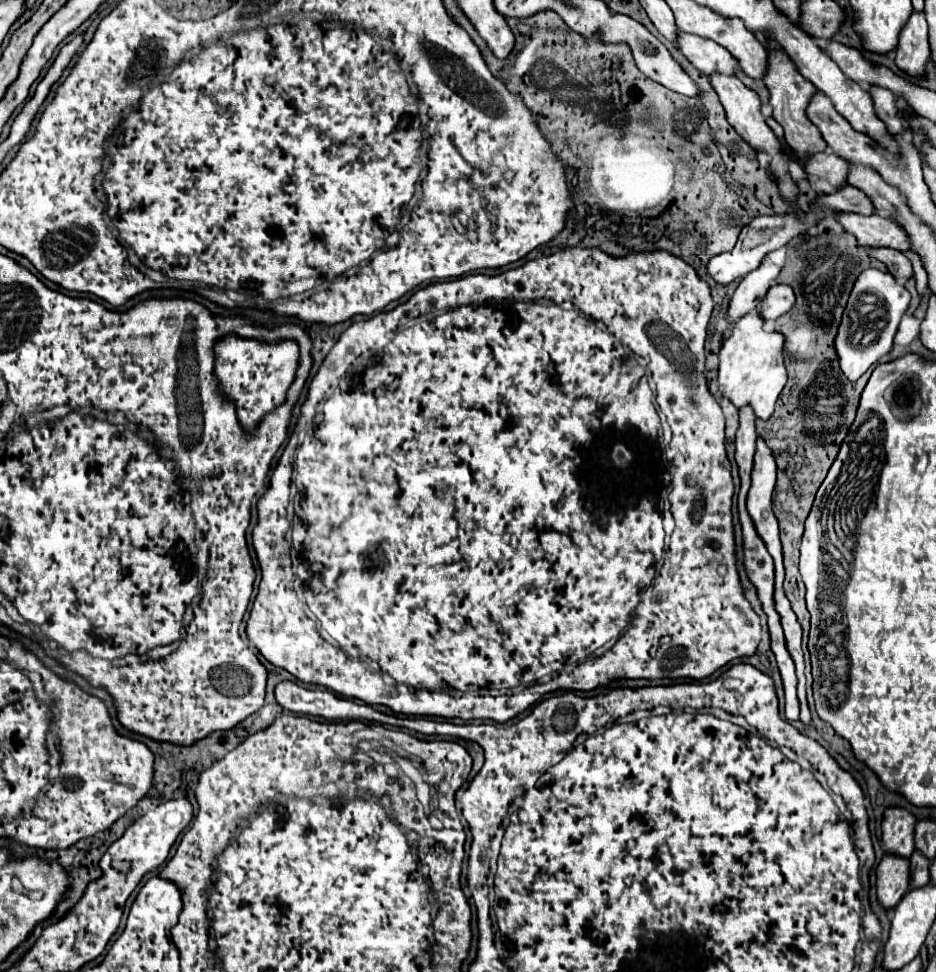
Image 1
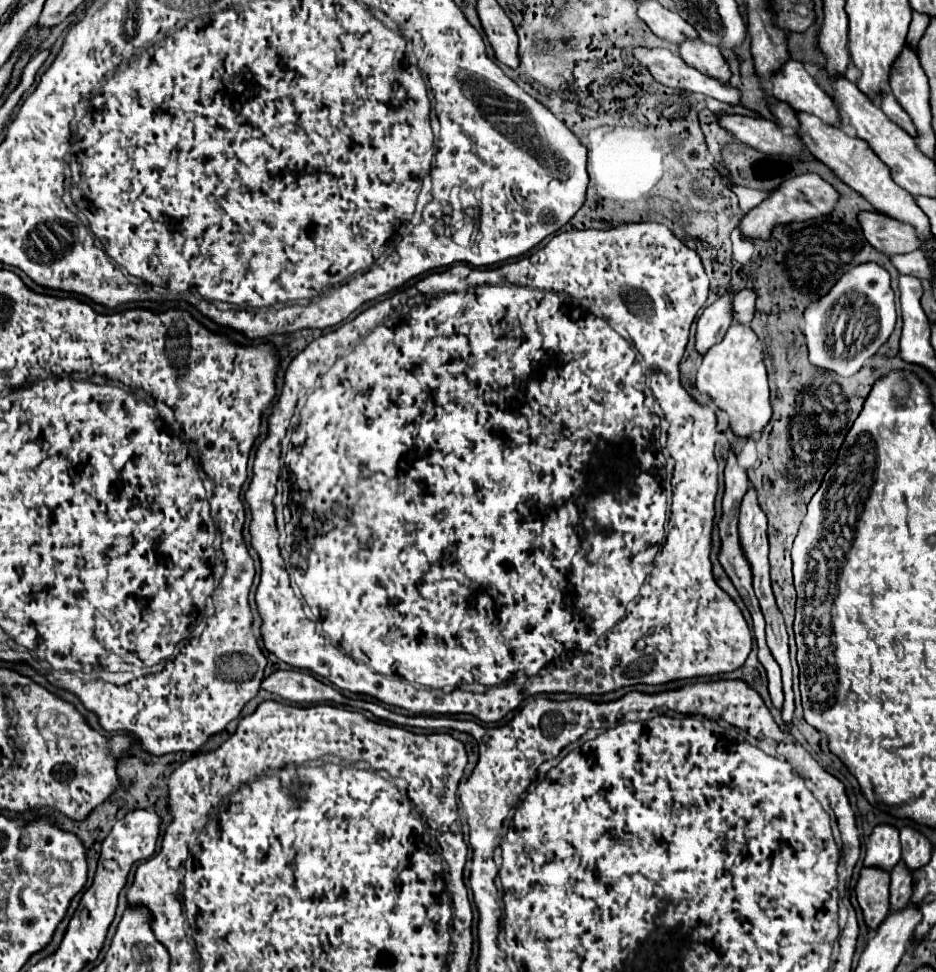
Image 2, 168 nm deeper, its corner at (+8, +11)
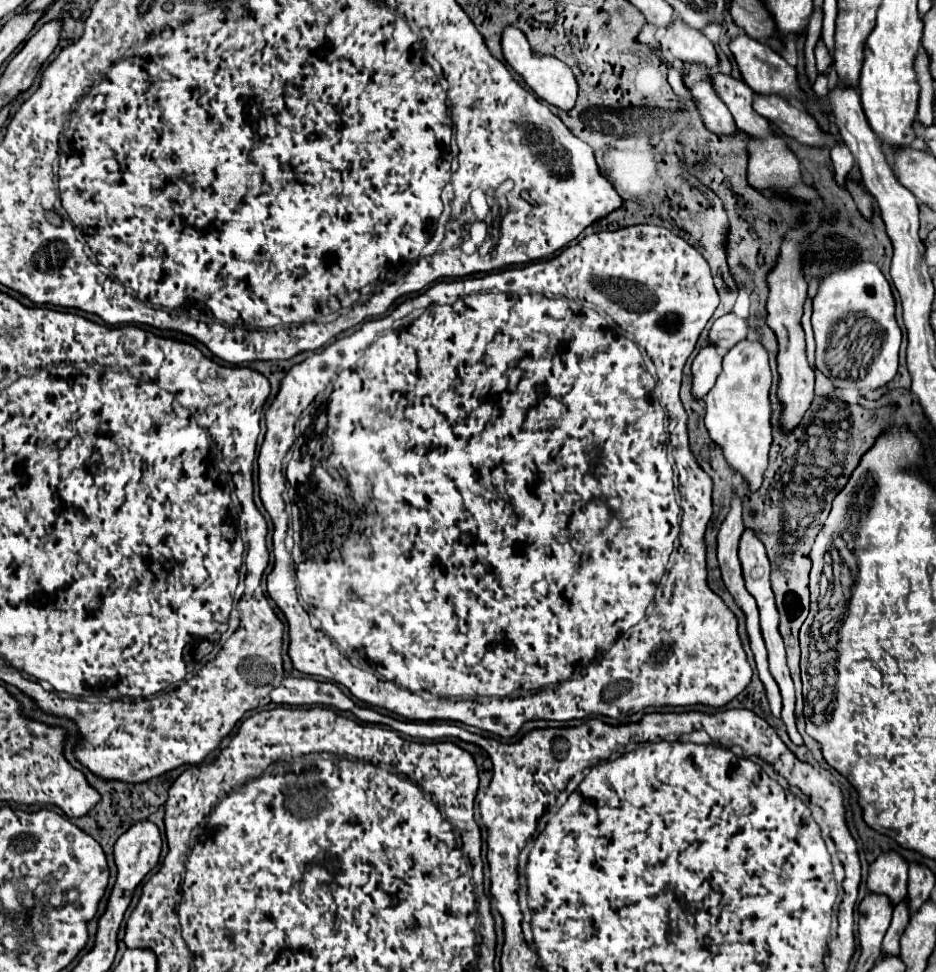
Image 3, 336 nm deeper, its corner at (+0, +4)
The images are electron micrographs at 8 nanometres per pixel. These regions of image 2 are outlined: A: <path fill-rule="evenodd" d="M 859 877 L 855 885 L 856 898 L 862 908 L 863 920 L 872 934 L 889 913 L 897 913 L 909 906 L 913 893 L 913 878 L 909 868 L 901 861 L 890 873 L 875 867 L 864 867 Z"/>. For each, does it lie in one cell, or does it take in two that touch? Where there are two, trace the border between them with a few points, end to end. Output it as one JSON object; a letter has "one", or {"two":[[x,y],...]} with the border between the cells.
{"A":{"two":[[889,873],[888,900],[891,912]]}}

